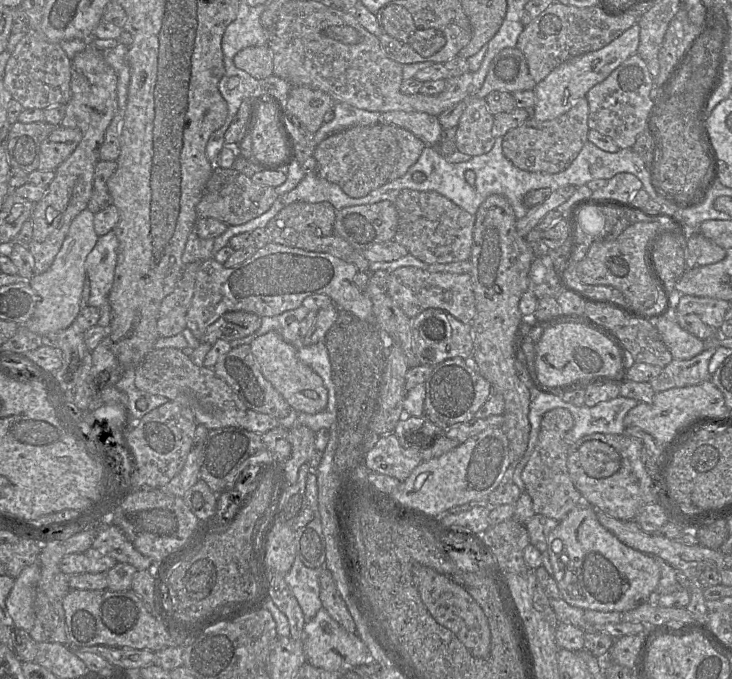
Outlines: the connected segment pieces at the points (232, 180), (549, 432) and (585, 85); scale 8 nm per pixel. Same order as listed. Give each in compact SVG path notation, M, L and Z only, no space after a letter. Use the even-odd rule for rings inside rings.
M214 167L196 212L198 218L215 218L228 226L242 225L265 213L277 198L273 187L255 184L233 168Z
M556 407L547 411L540 423L536 447L521 473L535 514L557 521L563 520L572 509L584 502L581 493L574 487L567 468L571 445L566 443L566 434L573 426L574 418L568 409Z
M636 23L605 47L572 57L554 68L535 85L532 117L538 121L548 121L569 111L579 99L586 97L593 86L605 80L620 64L637 53L639 36L640 26Z

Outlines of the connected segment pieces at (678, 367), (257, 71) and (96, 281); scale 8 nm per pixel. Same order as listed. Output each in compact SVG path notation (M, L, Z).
M707 347L689 360L673 359L662 368L656 378L650 381L652 388L657 393L671 388L698 385L711 379L708 366L715 351L716 347Z
M268 45L247 47L234 56L233 62L259 81L273 75L273 53Z
M114 230L98 236L97 243L85 262L86 276L90 280L88 306L97 307L100 318L97 325L108 327L111 321L111 306L108 300L114 282L117 261L118 239Z

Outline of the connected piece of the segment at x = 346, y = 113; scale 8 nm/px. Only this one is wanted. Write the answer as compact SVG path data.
M335 103L333 110L335 113L334 118L330 122L323 123L314 134L316 145L330 135L348 128L384 123L381 112L359 109L346 103Z

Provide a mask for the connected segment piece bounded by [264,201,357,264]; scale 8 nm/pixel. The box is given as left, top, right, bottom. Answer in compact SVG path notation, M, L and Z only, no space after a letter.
M294 202L285 206L265 226L265 233L271 242L287 247L312 252L329 253L348 263L355 263L356 250L344 238L334 232L336 210L331 203Z

